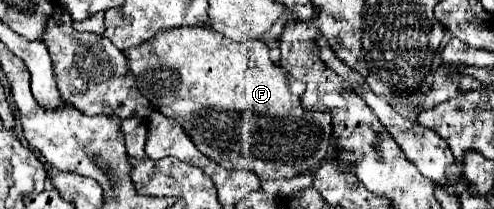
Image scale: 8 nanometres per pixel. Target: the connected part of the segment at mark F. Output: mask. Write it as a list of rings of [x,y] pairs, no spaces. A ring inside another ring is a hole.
[[[177,27],[177,29],[165,31],[165,33],[157,33],[151,43],[131,49],[127,53],[127,63],[137,79],[137,87],[155,105],[155,109],[163,111],[163,115],[167,115],[167,117],[175,117],[175,119],[181,117],[183,129],[187,131],[187,135],[191,135],[191,139],[195,139],[195,147],[227,169],[249,169],[249,171],[255,171],[261,179],[291,179],[291,177],[315,171],[315,167],[319,167],[319,163],[327,155],[327,147],[329,147],[329,139],[331,139],[331,117],[327,113],[303,111],[301,101],[295,99],[289,89],[287,73],[279,67],[279,61],[271,57],[271,51],[263,41],[249,39],[245,43],[237,43],[237,41],[227,39],[225,35],[219,35],[215,29],[209,29],[209,27]]]

